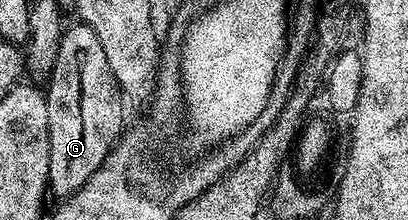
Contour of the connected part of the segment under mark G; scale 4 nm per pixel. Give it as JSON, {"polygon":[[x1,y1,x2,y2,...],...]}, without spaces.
{"polygon":[[75,23,75,26,68,28,61,39,61,47,57,51,57,59,55,66,51,69,51,76,45,85,45,96,47,98,47,114,49,115,49,179,47,184,52,194,56,193,56,198,66,199,80,189,86,181,93,176,105,163,105,159,111,153,112,149,116,148,116,141,123,134,125,128,125,120,123,121,123,101,125,102,124,94,119,88,119,84,115,82,113,71,109,67,109,59,105,59,105,51,101,48,101,42,97,40,97,35,88,25]]}

